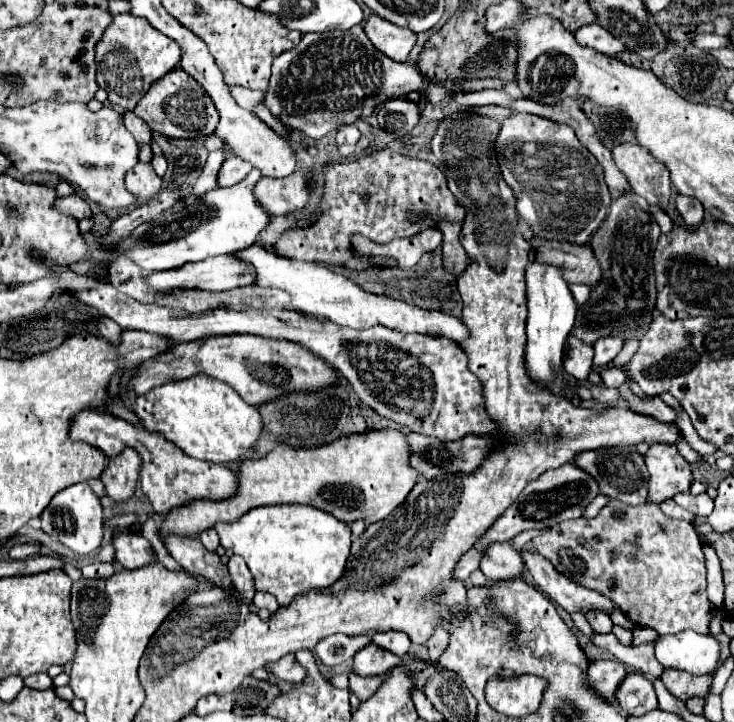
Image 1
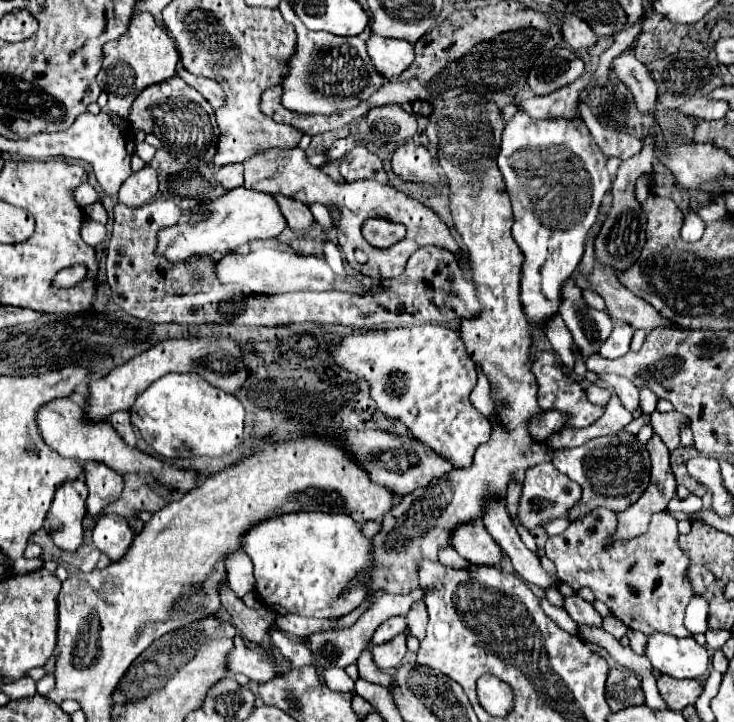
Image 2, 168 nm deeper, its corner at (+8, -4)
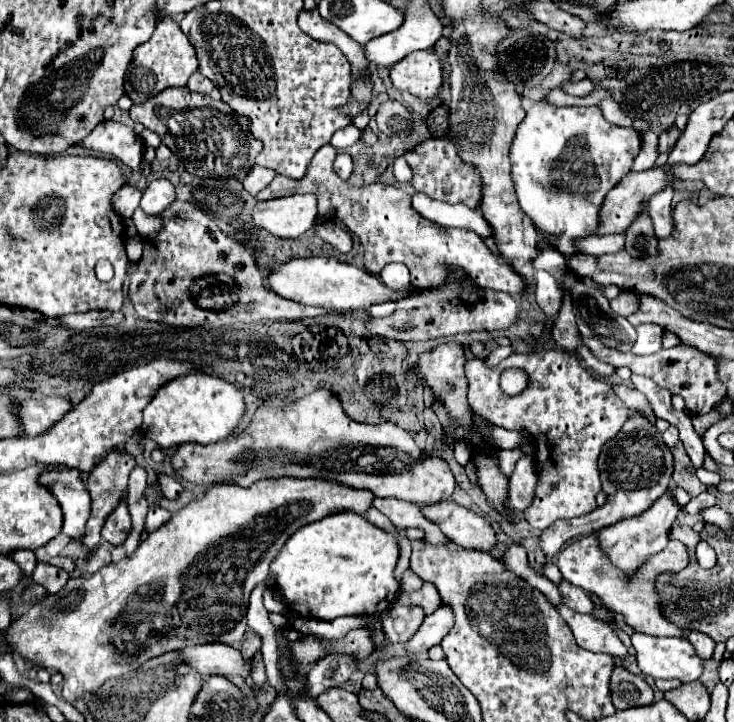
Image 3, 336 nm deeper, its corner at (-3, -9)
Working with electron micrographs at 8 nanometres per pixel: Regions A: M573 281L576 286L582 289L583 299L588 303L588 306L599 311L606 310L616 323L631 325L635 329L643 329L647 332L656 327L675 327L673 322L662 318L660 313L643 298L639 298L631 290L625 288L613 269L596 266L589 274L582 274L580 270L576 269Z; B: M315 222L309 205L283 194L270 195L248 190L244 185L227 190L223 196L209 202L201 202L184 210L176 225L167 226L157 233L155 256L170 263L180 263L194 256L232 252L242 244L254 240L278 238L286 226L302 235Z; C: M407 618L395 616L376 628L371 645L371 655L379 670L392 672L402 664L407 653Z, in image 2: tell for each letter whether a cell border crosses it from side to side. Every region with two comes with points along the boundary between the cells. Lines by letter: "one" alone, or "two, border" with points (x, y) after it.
A: two, border (582, 291), (584, 289), (594, 291), (603, 300), (606, 309)
B: two, border (273, 195), (280, 210), (287, 225)
C: two, border (405, 632), (401, 631), (392, 639), (373, 645)

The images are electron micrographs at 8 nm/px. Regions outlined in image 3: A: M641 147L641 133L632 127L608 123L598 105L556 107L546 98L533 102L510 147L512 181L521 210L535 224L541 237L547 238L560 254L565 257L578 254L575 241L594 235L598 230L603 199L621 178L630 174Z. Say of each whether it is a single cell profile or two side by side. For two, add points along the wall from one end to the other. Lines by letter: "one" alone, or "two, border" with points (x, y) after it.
A: one

